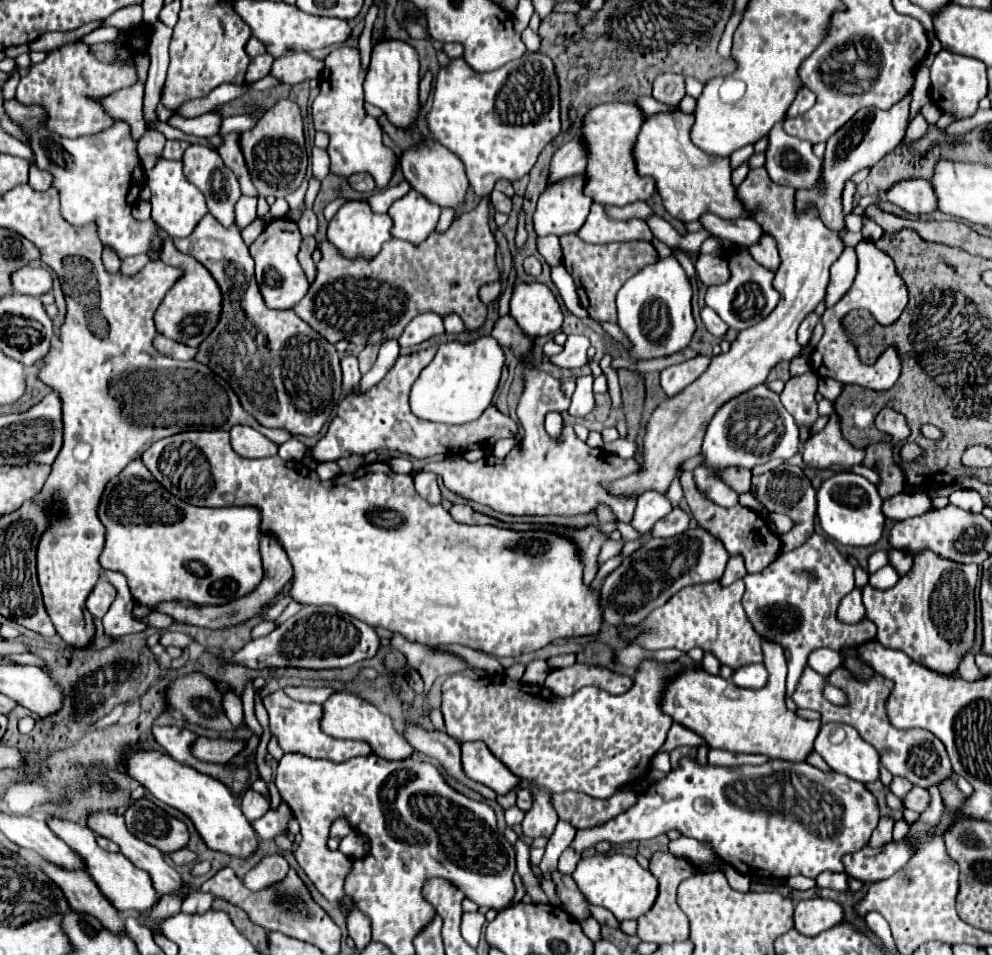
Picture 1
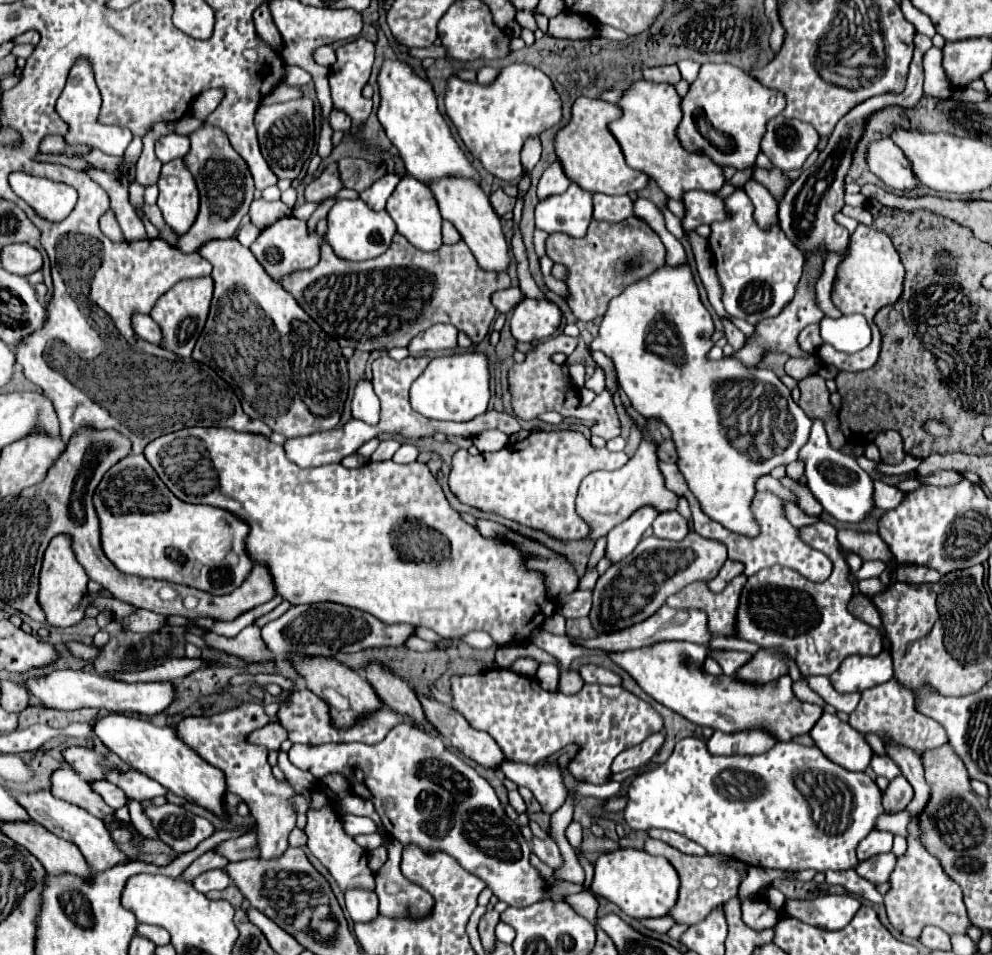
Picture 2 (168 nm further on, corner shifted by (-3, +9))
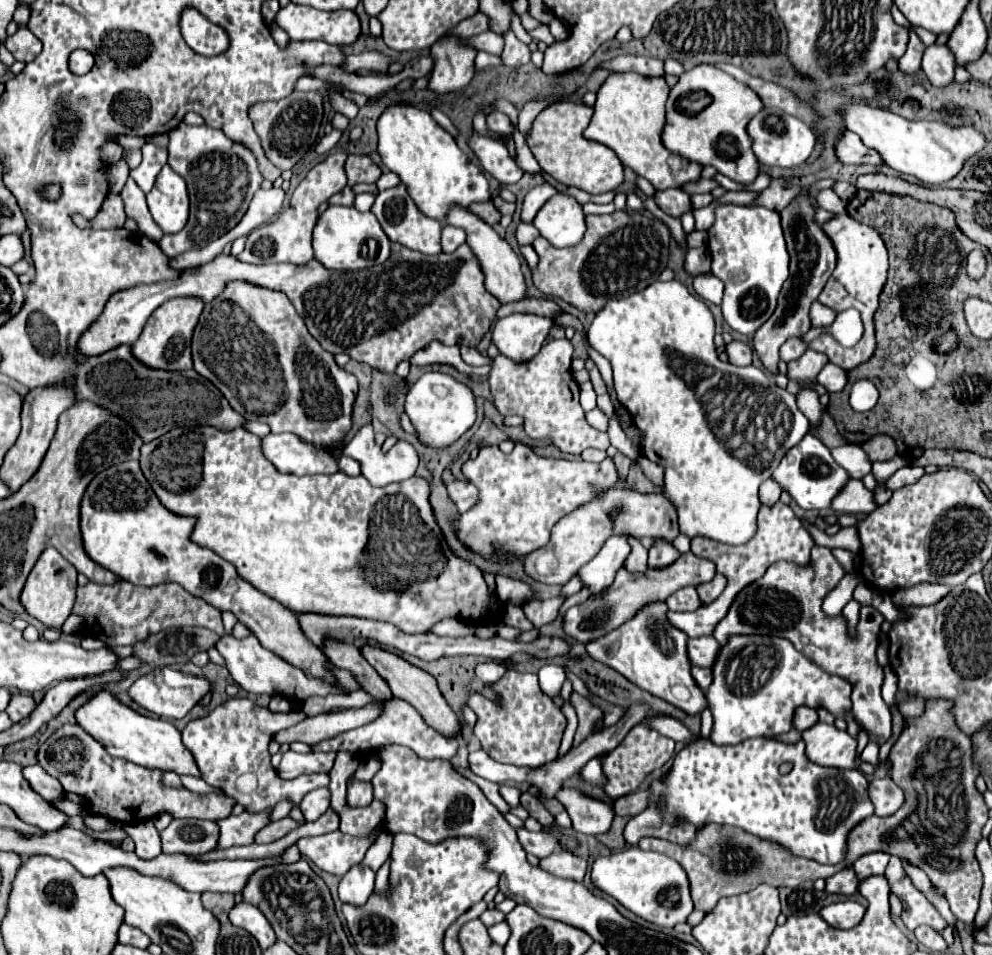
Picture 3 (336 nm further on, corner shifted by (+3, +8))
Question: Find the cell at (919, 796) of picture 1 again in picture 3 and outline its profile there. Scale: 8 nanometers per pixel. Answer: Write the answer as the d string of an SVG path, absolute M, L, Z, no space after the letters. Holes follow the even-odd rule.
M891 777L873 779L869 783L869 799L875 805L875 815L889 817L903 805L903 791L895 785Z

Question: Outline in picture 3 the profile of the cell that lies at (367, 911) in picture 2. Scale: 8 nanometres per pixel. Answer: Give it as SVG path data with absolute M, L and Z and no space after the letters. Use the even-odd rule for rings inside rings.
M363 863L353 865L339 883L339 899L355 905L363 905L373 893L375 871Z

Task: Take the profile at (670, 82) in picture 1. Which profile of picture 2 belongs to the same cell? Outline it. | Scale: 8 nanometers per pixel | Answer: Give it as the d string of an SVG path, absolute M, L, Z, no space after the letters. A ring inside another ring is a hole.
M661 66L661 68L645 68L643 70L645 80L651 82L665 82L665 84L677 84L681 80L679 68L677 66Z

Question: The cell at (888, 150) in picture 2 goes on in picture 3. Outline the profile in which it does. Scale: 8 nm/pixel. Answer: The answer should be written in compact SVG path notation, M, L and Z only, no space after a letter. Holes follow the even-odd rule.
M843 129L839 133L839 137L835 139L835 155L841 163L851 163L851 165L859 165L859 163L869 163L869 165L881 165L879 153L871 151L869 147L865 147L859 139L859 135Z

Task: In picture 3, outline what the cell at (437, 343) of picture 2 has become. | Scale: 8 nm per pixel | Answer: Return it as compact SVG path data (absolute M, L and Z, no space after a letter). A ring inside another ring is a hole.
M431 343L429 347L425 347L423 351L417 351L413 357L411 357L411 365L421 365L421 367L427 367L427 365L451 365L455 367L459 373L465 373L465 375L477 375L477 369L475 367L469 367L461 355L459 355L459 347L447 347L443 343Z

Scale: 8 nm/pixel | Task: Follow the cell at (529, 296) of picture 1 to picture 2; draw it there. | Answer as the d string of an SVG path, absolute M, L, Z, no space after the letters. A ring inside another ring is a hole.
M523 298L511 316L511 332L517 342L543 340L559 328L561 318L563 314L555 302Z

